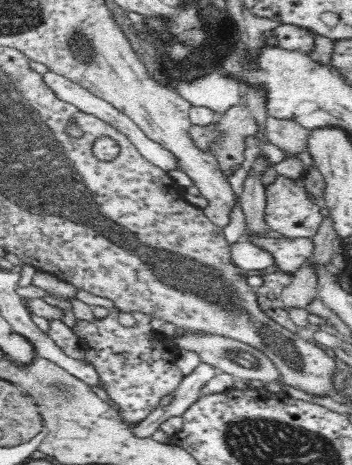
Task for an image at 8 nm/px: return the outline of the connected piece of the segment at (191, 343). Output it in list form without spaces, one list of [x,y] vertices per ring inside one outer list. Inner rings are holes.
[[[211,333],[184,334],[182,337],[173,338],[173,341],[175,341],[179,350],[185,349],[190,352],[197,352],[202,362],[211,364],[219,372],[231,374],[244,382],[251,380],[259,380],[264,383],[281,382],[280,373],[274,363],[253,345],[221,335],[212,335]]]

